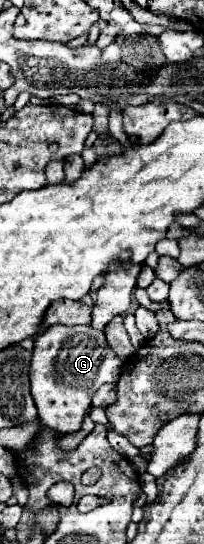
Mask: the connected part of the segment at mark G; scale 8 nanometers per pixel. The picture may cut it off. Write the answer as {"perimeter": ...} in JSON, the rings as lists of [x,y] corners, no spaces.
{"perimeter":[[[50,326],[46,328],[34,342],[32,364],[30,364],[30,384],[32,384],[32,398],[38,408],[38,418],[44,426],[60,432],[70,434],[78,432],[82,426],[82,418],[92,404],[94,392],[106,382],[118,382],[122,372],[122,360],[106,346],[106,336],[102,330],[94,330],[92,326]]]}

